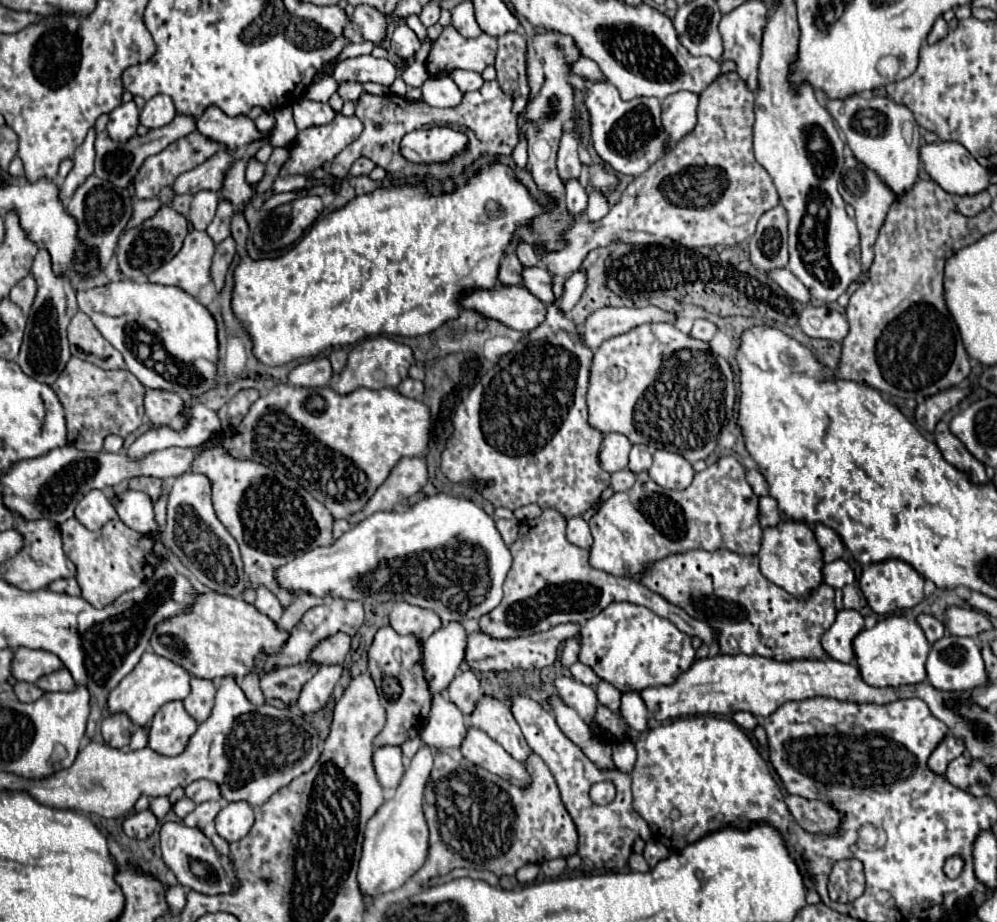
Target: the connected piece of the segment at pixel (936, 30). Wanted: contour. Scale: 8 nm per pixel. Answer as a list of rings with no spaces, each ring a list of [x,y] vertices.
[[[942,17],[936,19],[936,23],[934,23],[934,27],[932,27],[930,35],[928,35],[928,43],[936,43],[936,41],[940,41],[942,37],[946,37],[946,33],[948,33],[948,25],[946,25],[946,21],[944,21]]]

